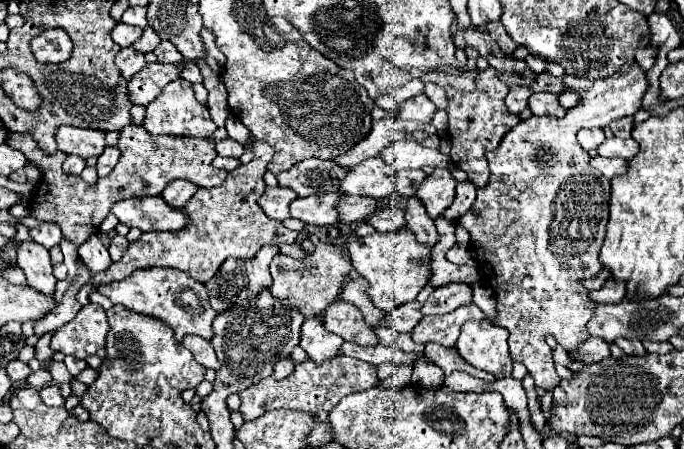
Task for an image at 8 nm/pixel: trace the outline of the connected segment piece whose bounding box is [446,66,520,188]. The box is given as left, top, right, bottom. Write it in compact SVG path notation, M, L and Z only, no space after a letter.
M488 66L484 72L478 74L476 78L476 90L474 92L460 92L454 88L446 88L448 94L448 134L452 140L452 152L450 158L454 164L458 164L466 174L468 180L474 182L476 188L484 188L488 184L488 162L486 162L486 152L498 148L502 142L504 134L512 130L520 118L514 116L506 104L504 98L508 94L508 86L498 80L496 70Z

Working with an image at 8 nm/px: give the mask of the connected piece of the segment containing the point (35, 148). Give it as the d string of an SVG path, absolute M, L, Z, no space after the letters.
M124 126L120 132L118 148L122 152L116 168L104 176L98 178L96 184L84 182L80 176L66 174L62 170L62 164L66 160L66 154L56 150L54 154L44 154L36 140L32 138L32 132L8 132L6 142L14 146L16 150L24 152L28 162L36 164L42 170L42 180L36 186L32 200L30 200L30 216L44 222L54 222L62 228L62 238L72 242L76 248L82 246L90 236L98 234L100 224L110 214L112 206L126 198L146 198L146 196L160 196L162 190L178 178L190 180L202 188L220 186L226 178L224 170L214 170L210 162L216 158L214 140L210 138L178 138L178 136L152 136L144 128L138 126Z

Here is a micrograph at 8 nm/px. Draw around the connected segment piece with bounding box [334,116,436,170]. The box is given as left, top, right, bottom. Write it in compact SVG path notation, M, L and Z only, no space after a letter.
M386 116L382 120L374 120L372 122L372 130L370 134L358 142L354 148L350 148L344 154L338 154L334 158L334 162L342 168L354 168L356 164L360 164L366 158L378 156L390 142L406 138L408 134L412 134L416 128L422 128L428 136L436 134L436 128L432 124L416 124L416 122L404 122L404 120L394 120L392 116Z

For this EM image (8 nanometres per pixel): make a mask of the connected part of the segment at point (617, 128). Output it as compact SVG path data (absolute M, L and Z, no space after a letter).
M622 118L622 120L612 122L612 124L610 124L610 130L614 132L614 136L628 138L628 136L630 136L630 130L632 130L632 124L634 124L632 118Z

